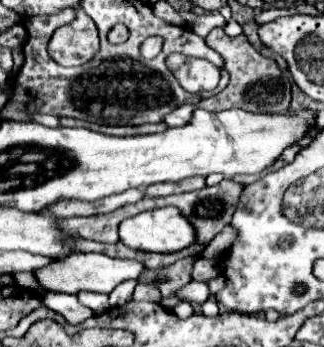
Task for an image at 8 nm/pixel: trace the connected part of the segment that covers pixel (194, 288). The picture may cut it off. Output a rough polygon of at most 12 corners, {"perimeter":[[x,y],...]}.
{"perimeter":[[190,282],[164,304],[178,304],[180,298],[202,304],[210,296],[204,282]]}

